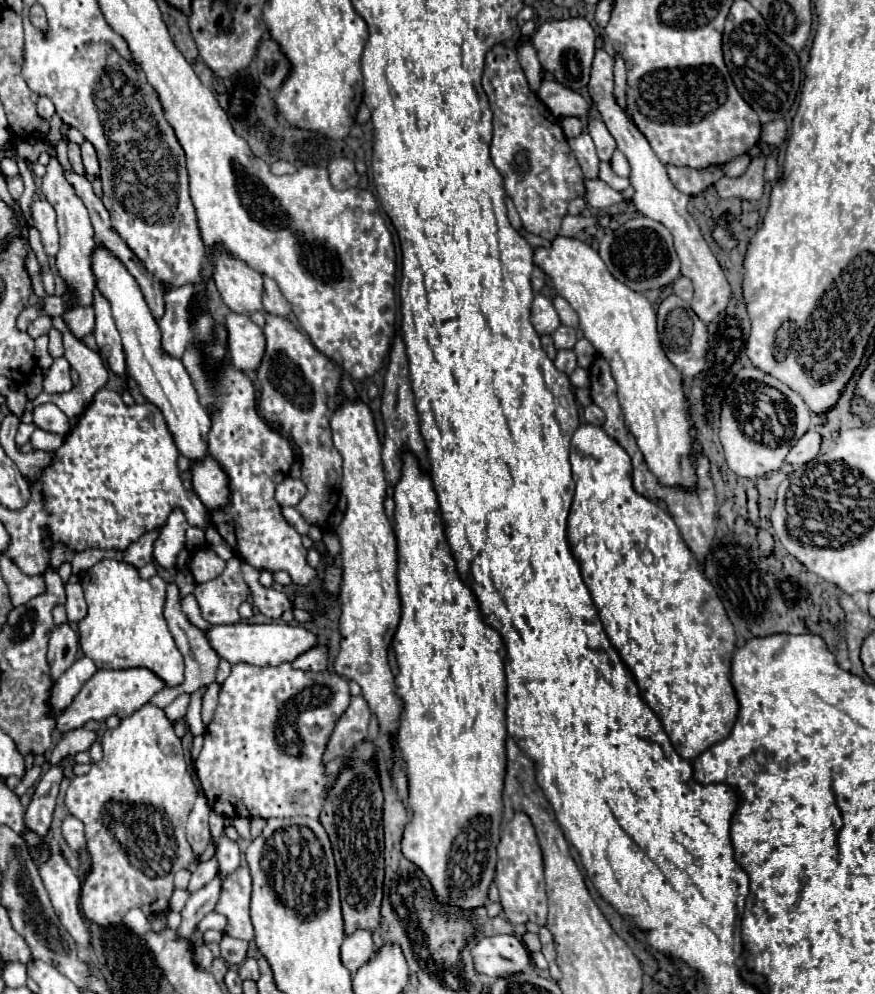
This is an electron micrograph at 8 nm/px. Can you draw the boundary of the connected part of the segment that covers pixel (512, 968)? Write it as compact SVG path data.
M515 935L485 937L471 953L477 971L487 977L511 977L533 965L525 943Z

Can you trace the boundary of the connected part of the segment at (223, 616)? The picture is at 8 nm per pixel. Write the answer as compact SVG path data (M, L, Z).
M231 557L225 571L207 583L199 583L193 595L205 621L213 625L239 623L241 617L237 609L249 597L249 587L243 581L239 559Z

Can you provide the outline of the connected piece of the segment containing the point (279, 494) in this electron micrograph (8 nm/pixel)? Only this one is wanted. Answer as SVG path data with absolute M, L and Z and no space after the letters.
M285 477L275 489L275 499L281 507L287 507L287 505L297 505L305 493L307 493L307 487L301 479Z

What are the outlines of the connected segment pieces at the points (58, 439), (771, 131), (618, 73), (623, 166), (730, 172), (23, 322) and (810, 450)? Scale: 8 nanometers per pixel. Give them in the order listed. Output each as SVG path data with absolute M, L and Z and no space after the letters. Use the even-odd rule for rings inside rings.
M35 429L31 435L31 445L33 449L45 449L45 451L55 451L61 447L61 443L65 441L63 435L57 433L49 433L43 429Z
M775 119L775 121L763 125L761 141L769 143L769 145L781 145L785 141L785 137L787 137L787 123L785 123L785 119Z
M615 53L615 95L623 109L625 109L625 89L627 89L625 63L623 63L623 57L619 53Z
M615 153L611 159L611 167L619 177L629 177L629 163L623 153Z
M741 155L741 157L725 163L723 173L725 173L727 177L741 177L741 175L747 171L749 163L751 163L751 157L749 157L749 155Z
M37 303L34 306L26 307L23 311L21 311L21 315L17 317L17 329L19 329L19 331L27 331L27 325L29 325L31 321L35 320L41 314L42 306L40 303Z
M807 431L789 451L787 455L787 461L791 465L801 465L801 463L809 463L811 459L815 459L819 455L819 449L821 449L821 435L817 431Z

